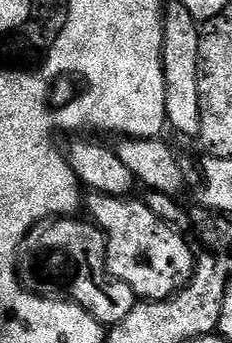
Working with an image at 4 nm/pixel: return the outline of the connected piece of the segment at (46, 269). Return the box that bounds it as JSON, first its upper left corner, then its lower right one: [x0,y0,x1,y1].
[19,216,137,326]

